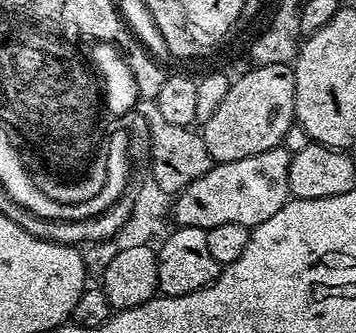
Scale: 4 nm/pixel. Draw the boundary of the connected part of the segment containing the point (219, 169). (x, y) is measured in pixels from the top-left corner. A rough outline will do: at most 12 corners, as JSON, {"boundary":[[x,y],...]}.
{"boundary":[[284,145],[218,162],[172,199],[177,226],[250,228],[290,201]]}

